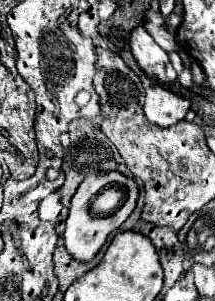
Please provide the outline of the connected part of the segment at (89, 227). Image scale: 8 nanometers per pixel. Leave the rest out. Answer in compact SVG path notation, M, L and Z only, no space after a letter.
M117 171L85 177L85 181L79 185L77 193L71 199L69 217L65 223L67 227L63 231L65 249L69 251L69 255L77 261L91 261L107 241L109 233L119 229L119 225L133 213L137 195L137 183L131 177L125 177Z

